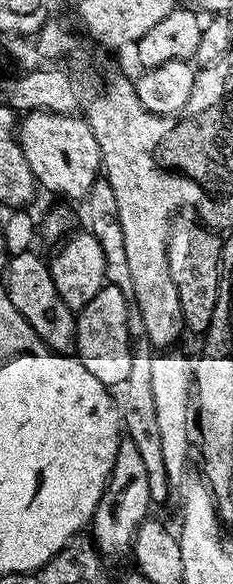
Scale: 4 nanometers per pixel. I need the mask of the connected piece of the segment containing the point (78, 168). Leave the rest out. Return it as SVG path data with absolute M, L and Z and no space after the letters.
M28 110L22 115L21 121L17 126L17 133L19 135L19 143L21 148L25 152L25 160L29 164L29 168L33 168L33 176L35 177L36 183L40 187L43 186L47 190L52 190L55 194L64 194L67 198L79 198L79 200L86 199L87 194L91 190L91 186L95 183L96 178L100 177L101 174L101 163L99 160L99 149L97 148L97 136L93 136L93 128L89 128L86 117L78 116L75 118L74 113L69 114L54 114L52 110Z

